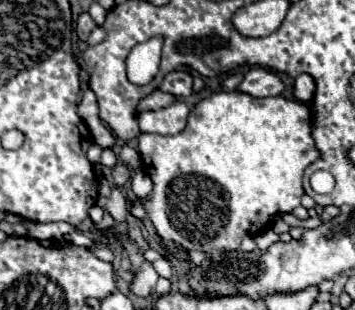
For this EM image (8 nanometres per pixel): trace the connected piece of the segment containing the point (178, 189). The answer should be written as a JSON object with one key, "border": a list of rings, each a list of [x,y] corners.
{"border":[[[219,91],[219,93],[213,93],[213,95],[205,97],[205,99],[201,99],[193,107],[193,111],[189,113],[187,127],[179,135],[173,135],[173,137],[151,135],[151,133],[139,135],[139,155],[141,155],[141,161],[143,161],[145,173],[153,181],[153,191],[145,199],[141,199],[141,203],[143,203],[145,211],[147,211],[147,219],[155,225],[155,231],[159,233],[159,237],[165,239],[165,241],[173,241],[183,251],[197,249],[197,251],[207,253],[207,251],[231,251],[231,249],[239,249],[243,233],[255,235],[255,233],[259,233],[263,229],[267,229],[271,225],[271,219],[275,215],[283,215],[283,213],[293,211],[299,205],[301,197],[303,197],[303,185],[301,185],[303,171],[319,157],[319,151],[317,151],[317,147],[313,143],[313,137],[311,137],[309,109],[303,103],[285,99],[281,95],[257,99],[257,97],[241,93],[241,91]]]}

